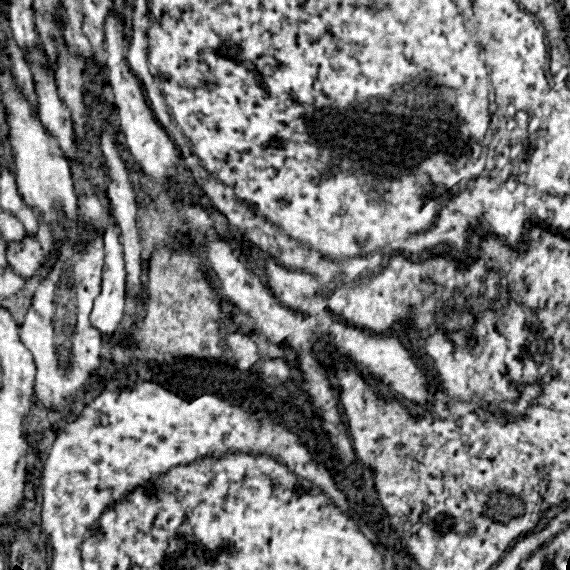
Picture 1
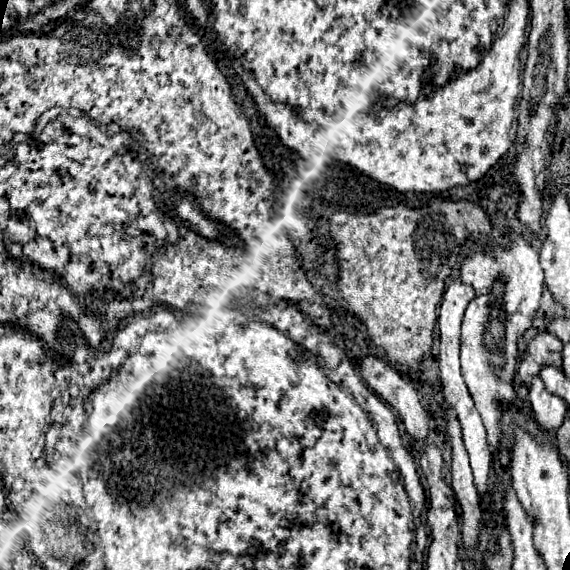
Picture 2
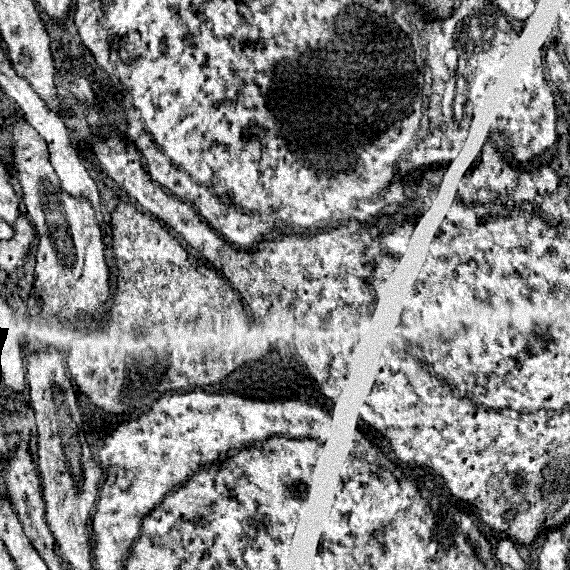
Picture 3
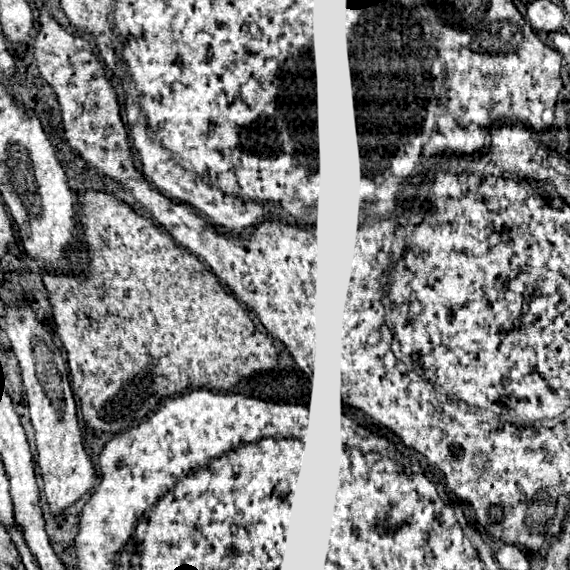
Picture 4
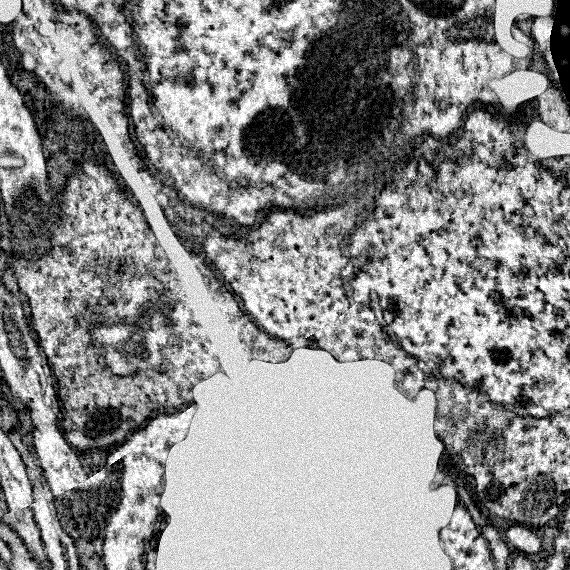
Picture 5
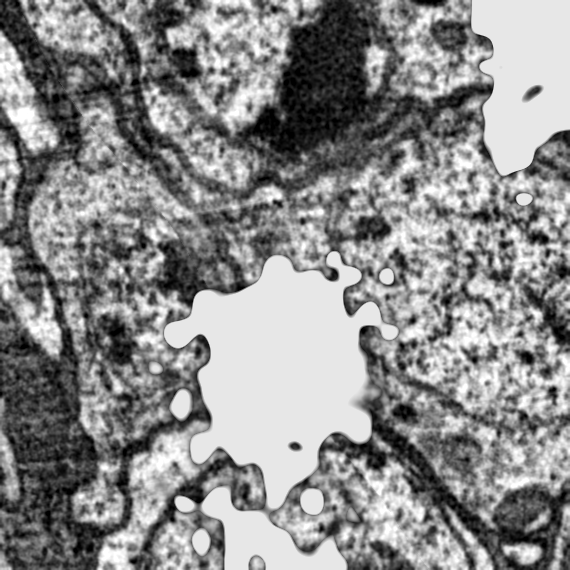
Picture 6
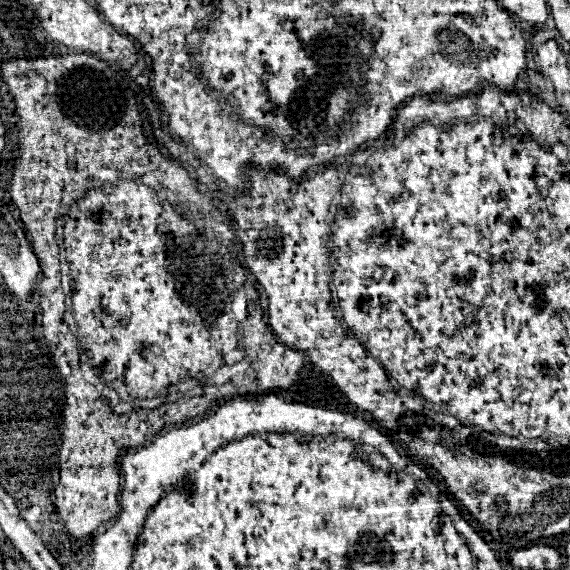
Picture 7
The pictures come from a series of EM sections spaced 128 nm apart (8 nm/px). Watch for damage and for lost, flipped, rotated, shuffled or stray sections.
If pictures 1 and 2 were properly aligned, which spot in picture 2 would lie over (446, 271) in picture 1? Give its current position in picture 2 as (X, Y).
(122, 282)

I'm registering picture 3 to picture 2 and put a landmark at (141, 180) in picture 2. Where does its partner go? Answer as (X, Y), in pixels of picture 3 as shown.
(468, 355)

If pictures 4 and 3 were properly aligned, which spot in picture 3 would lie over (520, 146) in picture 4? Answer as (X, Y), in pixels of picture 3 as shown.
(511, 146)

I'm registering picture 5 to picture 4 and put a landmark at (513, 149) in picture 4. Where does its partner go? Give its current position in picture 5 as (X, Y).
(493, 150)

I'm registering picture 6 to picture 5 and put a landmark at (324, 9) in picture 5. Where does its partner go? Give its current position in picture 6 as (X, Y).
(313, 6)

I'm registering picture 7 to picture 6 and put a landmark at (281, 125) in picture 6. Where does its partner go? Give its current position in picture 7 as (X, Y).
(288, 135)

